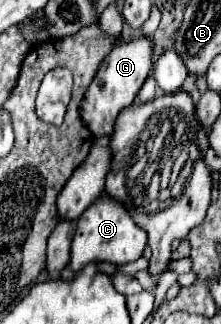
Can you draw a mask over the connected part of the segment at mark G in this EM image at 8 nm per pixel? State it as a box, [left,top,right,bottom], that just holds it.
[80,37,152,137]

